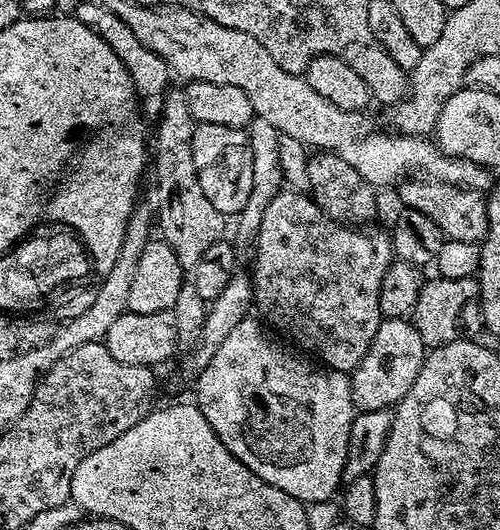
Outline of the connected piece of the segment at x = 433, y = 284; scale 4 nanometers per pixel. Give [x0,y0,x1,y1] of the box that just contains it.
[411,276,483,348]

